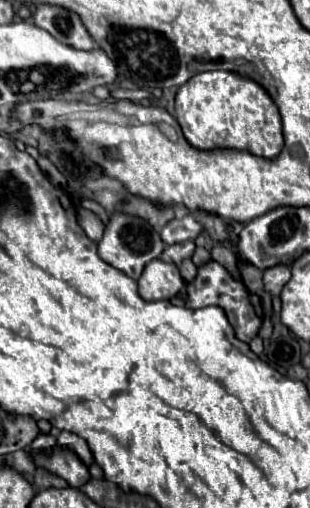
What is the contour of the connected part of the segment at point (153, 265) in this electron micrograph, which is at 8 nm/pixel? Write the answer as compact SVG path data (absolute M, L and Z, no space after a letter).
M162 260L150 262L138 280L140 296L144 300L170 300L182 290L182 286L184 280L178 272L178 266Z

